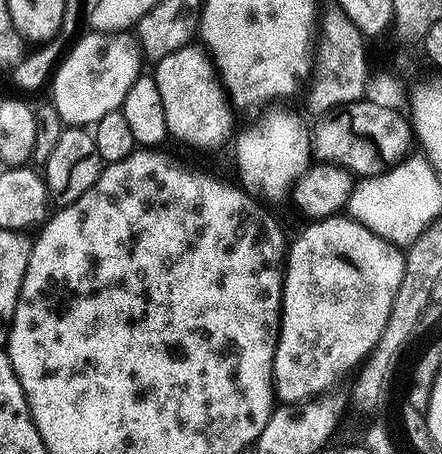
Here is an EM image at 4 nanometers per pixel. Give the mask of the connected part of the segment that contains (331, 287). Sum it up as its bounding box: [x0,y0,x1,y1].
[272,214,405,401]

